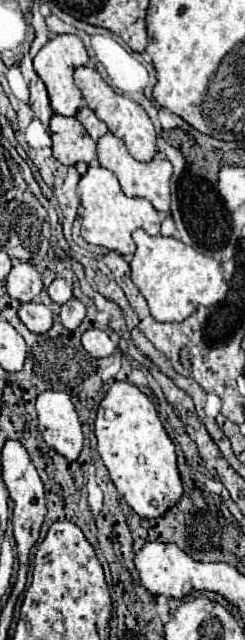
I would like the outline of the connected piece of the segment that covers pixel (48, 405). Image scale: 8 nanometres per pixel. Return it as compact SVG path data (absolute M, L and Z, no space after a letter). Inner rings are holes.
M42 392L36 400L38 430L46 444L74 462L82 450L82 428L76 408L66 392Z

